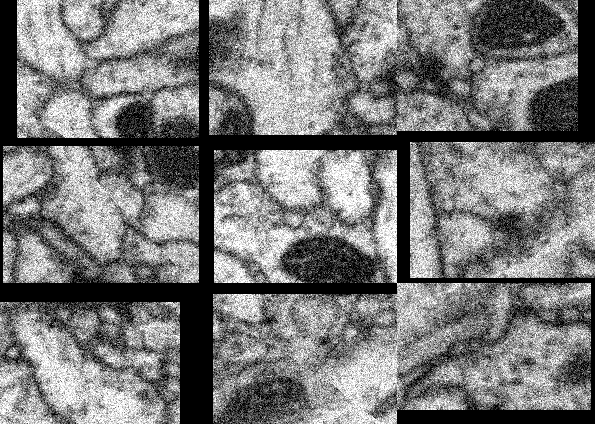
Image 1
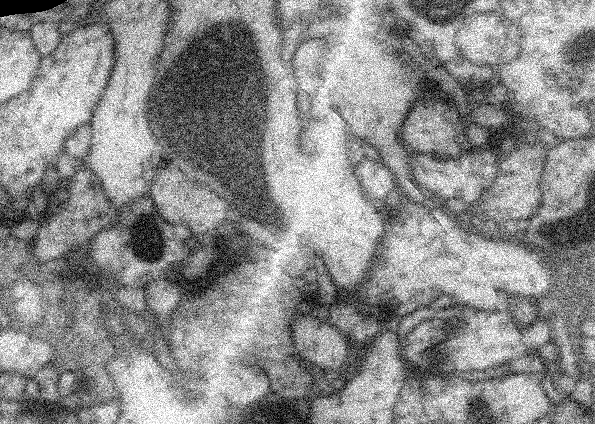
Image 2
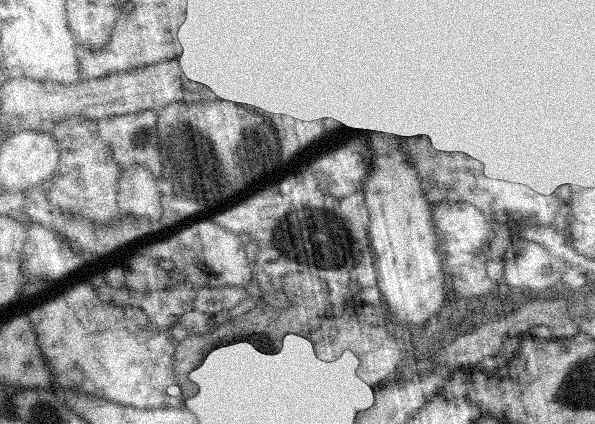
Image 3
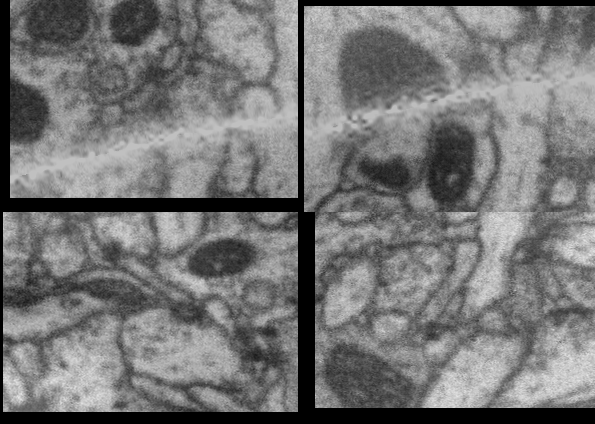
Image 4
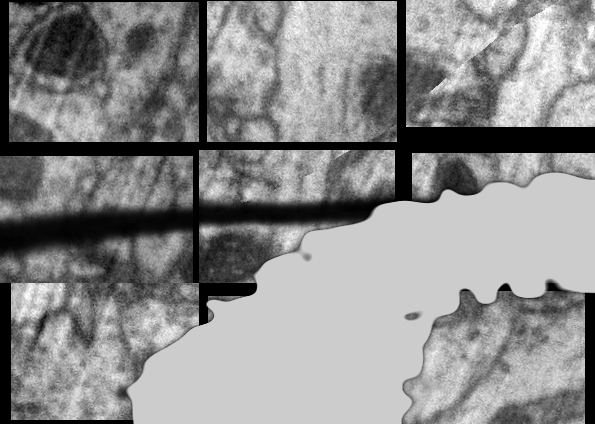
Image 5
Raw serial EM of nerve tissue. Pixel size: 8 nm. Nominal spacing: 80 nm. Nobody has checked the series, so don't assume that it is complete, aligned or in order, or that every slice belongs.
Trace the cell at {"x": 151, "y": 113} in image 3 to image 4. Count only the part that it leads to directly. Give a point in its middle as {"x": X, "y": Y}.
{"x": 462, "y": 154}

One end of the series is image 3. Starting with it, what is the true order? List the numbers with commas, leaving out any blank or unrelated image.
3, 1, 5, 4, 2

